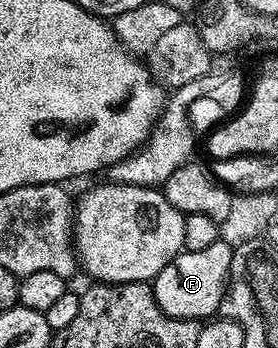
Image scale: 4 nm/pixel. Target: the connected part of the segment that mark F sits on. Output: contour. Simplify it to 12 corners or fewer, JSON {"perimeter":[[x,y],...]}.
{"perimeter":[[223,239],[178,253],[153,282],[161,311],[214,318],[229,288]]}

